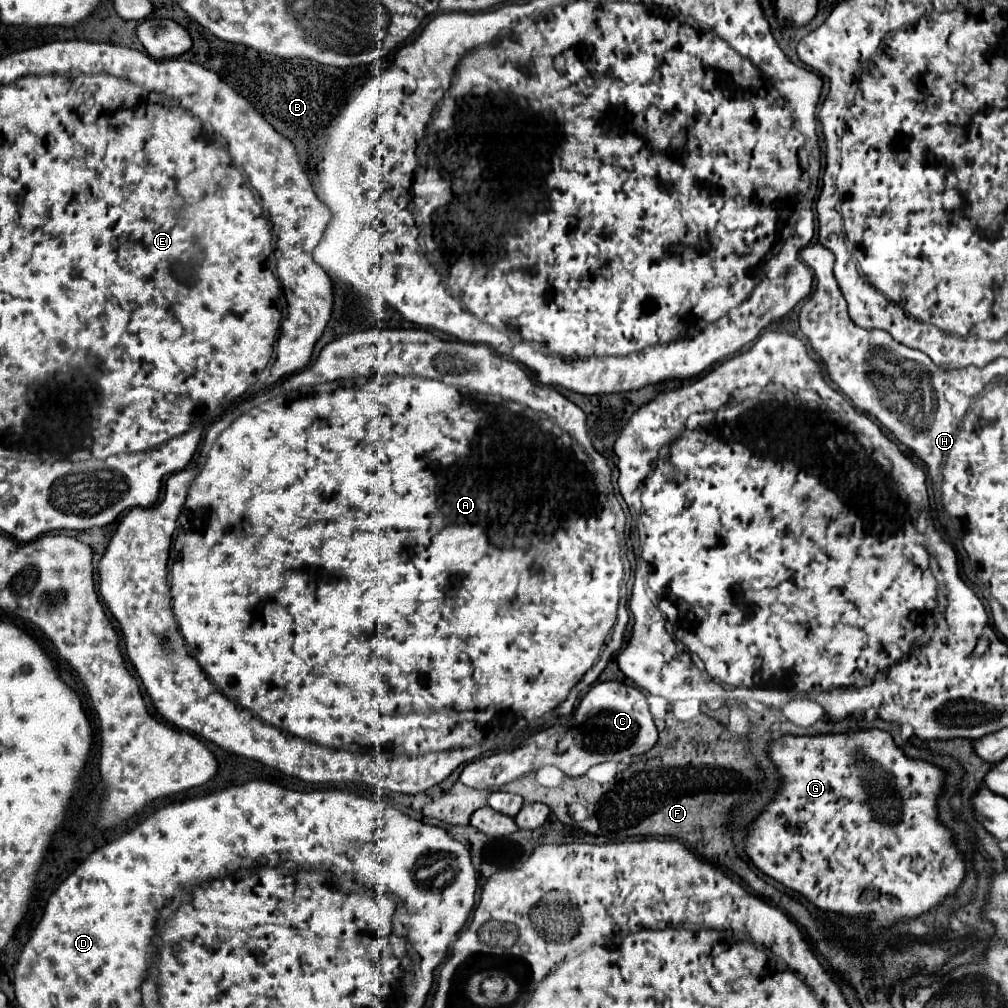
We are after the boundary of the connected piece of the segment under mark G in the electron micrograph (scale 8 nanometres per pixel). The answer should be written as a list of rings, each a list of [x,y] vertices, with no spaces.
[[[880,729],[856,731],[856,733],[844,733],[844,735],[826,735],[826,737],[784,735],[782,739],[768,745],[768,753],[780,769],[782,789],[778,791],[776,799],[766,807],[766,811],[756,819],[756,823],[752,825],[752,831],[748,835],[748,841],[746,841],[748,857],[768,877],[780,881],[788,889],[800,891],[810,901],[814,901],[822,911],[834,911],[834,913],[850,915],[850,917],[868,917],[870,919],[868,927],[872,927],[872,929],[882,929],[886,925],[892,925],[896,919],[918,917],[920,913],[924,913],[924,911],[932,909],[934,905],[938,905],[940,901],[944,901],[946,895],[952,895],[956,891],[956,887],[960,885],[960,881],[964,877],[964,861],[952,841],[954,837],[936,819],[936,799],[942,791],[942,781],[944,781],[942,769],[938,769],[936,765],[930,765],[930,763],[908,759],[896,747],[890,733],[880,731]]]

